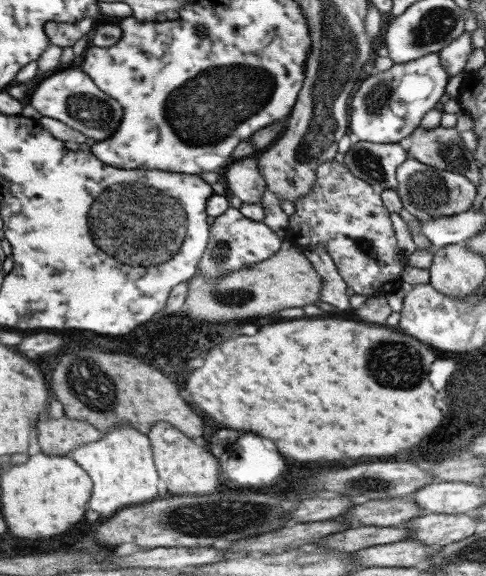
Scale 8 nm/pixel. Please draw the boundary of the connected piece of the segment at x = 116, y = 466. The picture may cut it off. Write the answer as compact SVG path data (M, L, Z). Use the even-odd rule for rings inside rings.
M114 425L108 429L96 442L82 443L75 446L70 456L88 473L92 488L88 506L98 513L99 520L112 516L124 506L134 506L154 499L158 494L158 477L153 463L153 452L147 435L142 434L130 425Z

